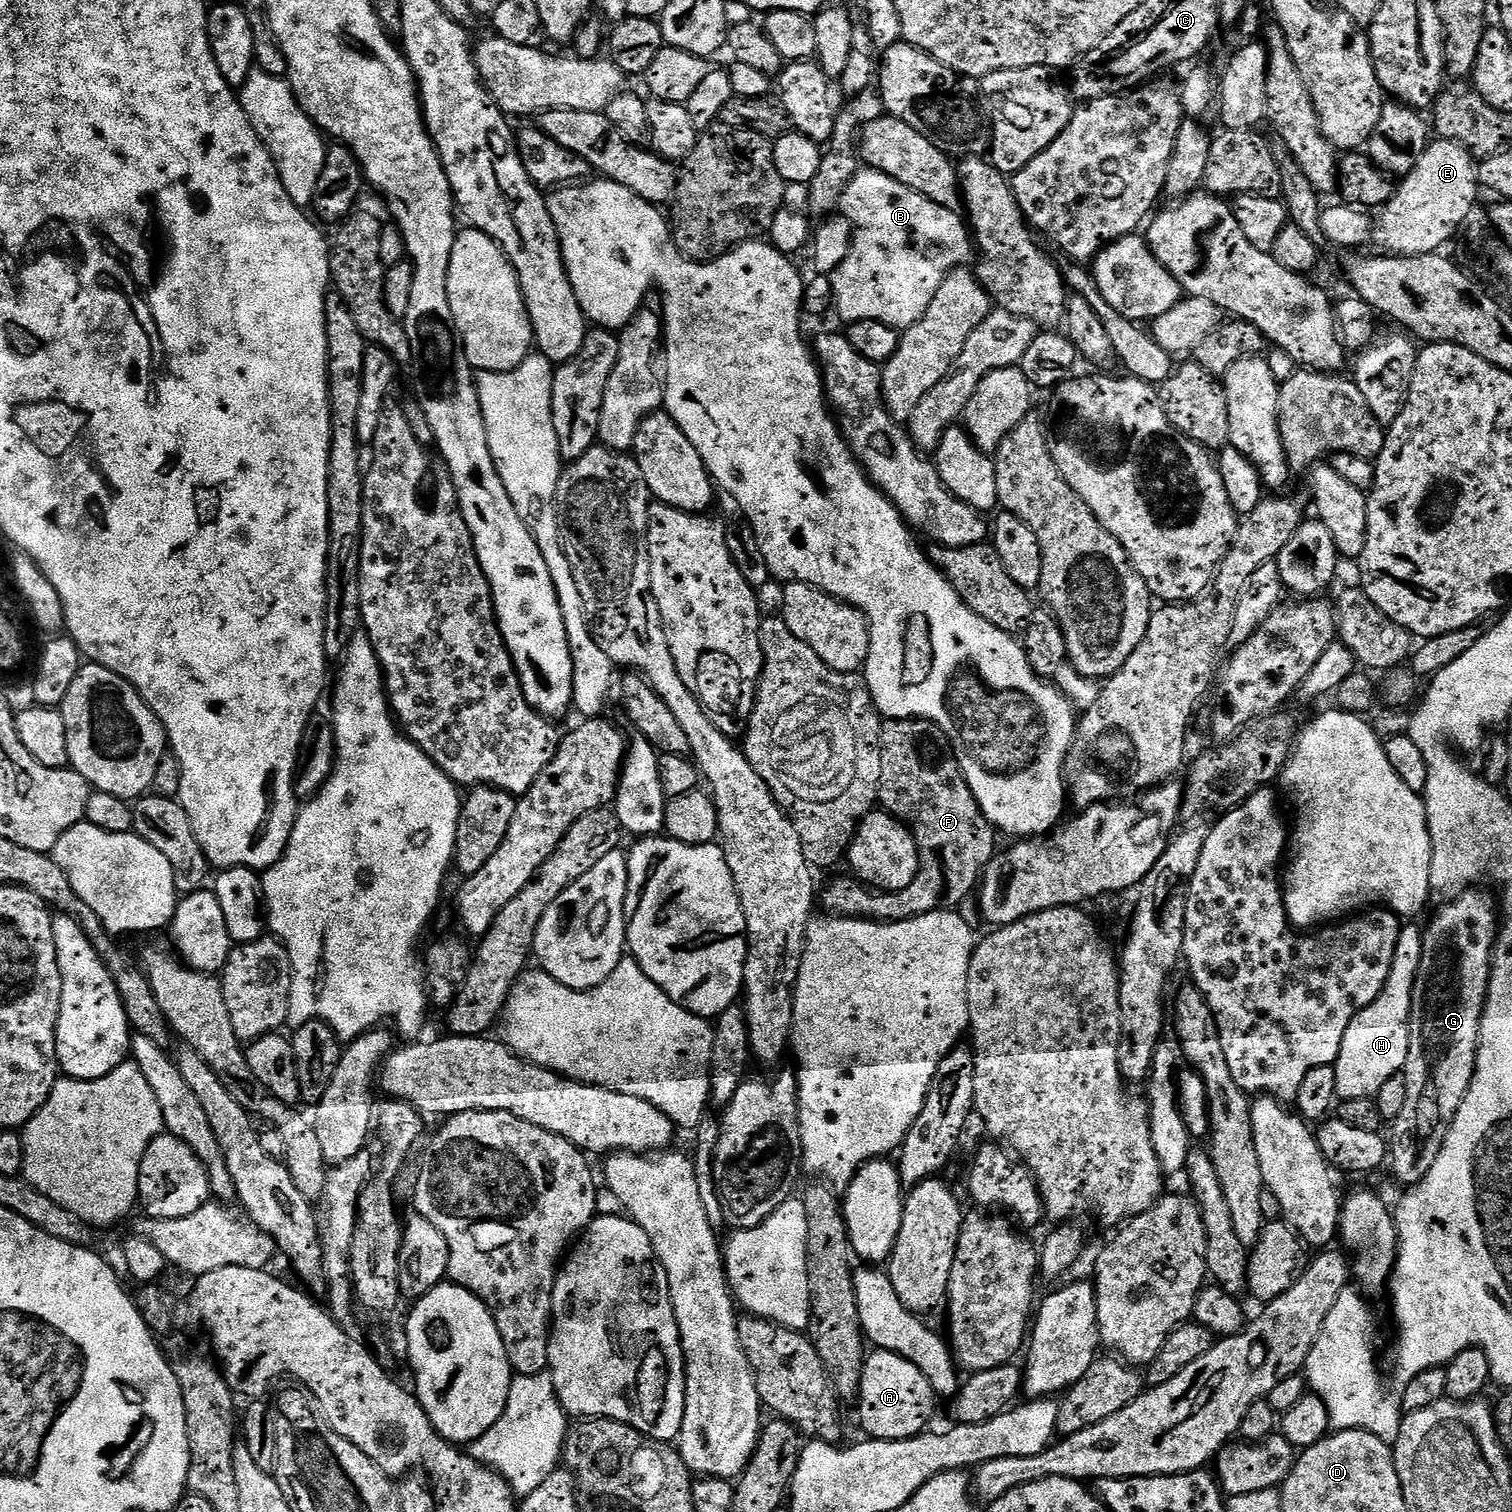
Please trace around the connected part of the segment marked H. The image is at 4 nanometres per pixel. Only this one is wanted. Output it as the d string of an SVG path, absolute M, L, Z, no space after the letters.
M1418 931L1401 935L1396 961L1386 986L1370 1006L1366 1006L1350 1022L1342 1042L1336 1070L1336 1095L1343 1100L1360 1100L1363 1096L1375 1097L1390 1082L1401 1075L1412 1052L1412 995L1418 992L1418 973L1422 968L1424 941Z

